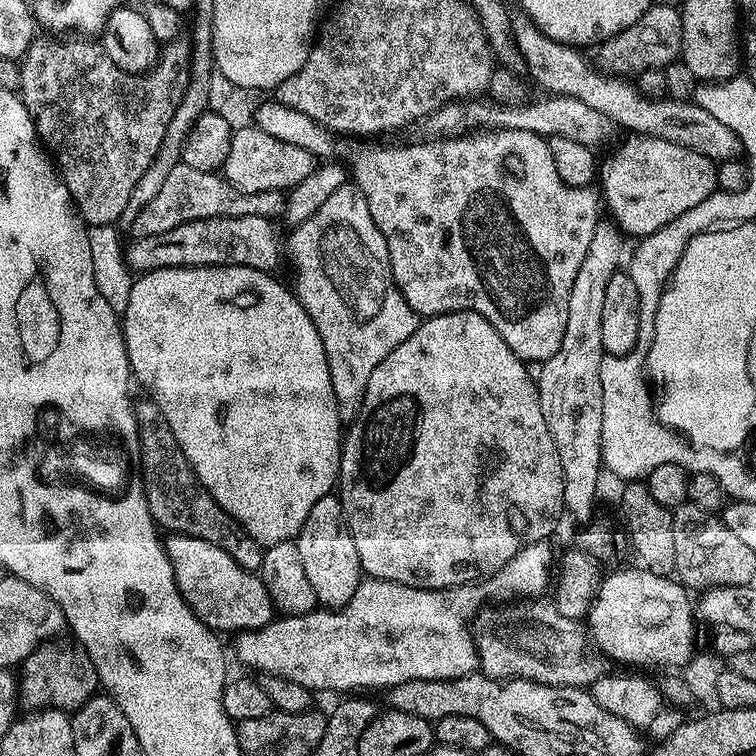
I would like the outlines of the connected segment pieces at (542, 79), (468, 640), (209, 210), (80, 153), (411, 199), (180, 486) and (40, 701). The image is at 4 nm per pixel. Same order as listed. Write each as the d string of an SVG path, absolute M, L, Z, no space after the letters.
M517 27L515 33L516 45L523 63L526 68L528 64L533 82L538 87L545 88L545 93L578 98L578 102L594 106L594 110L606 114L621 129L629 128L632 131L630 133L637 137L662 138L666 142L674 142L674 146L686 146L686 150L694 150L694 154L702 154L713 162L735 160L741 155L742 147L738 134L734 134L730 126L722 126L722 122L718 122L714 114L702 110L702 106L692 100L647 100L636 89L635 83L625 82L620 78L605 78L599 71L588 72L588 64L580 57L583 55L577 49L554 42L537 28Z
M547 539L537 540L534 544L526 544L521 548L520 553L514 558L510 558L510 562L506 562L506 566L502 566L502 570L498 570L493 574L479 582L471 584L459 584L456 588L411 588L410 586L402 586L398 582L386 582L385 580L374 580L371 578L361 579L358 590L354 590L354 598L350 598L350 602L346 602L344 608L335 610L317 610L307 612L301 616L281 615L279 618L273 618L266 626L261 628L250 629L248 632L239 633L235 637L236 640L236 656L248 668L253 668L256 674L265 676L281 676L290 682L298 682L298 686L306 686L313 690L321 688L324 692L344 692L340 694L350 694L354 688L381 688L387 690L402 682L410 682L411 680L453 680L459 676L468 676L472 672L477 671L478 657L476 655L476 637L473 629L468 629L468 623L472 619L477 619L476 611L491 598L492 592L502 599L508 600L504 602L512 602L517 598L540 598L544 591L548 588L548 583L554 580L554 564L552 568L552 548L548 545Z
M182 162L170 170L166 182L158 189L158 194L134 218L130 226L133 237L166 234L166 230L174 230L174 226L182 226L186 222L194 222L202 218L215 216L267 216L275 217L275 212L282 208L282 196L279 192L259 192L246 194L238 192L233 184L222 182L221 177L214 172L194 170Z
M76 38L80 40L68 40L65 44L47 44L40 39L33 39L22 57L18 95L34 122L41 145L50 153L60 173L63 187L72 195L81 220L88 226L116 224L122 210L126 210L130 190L138 186L138 178L154 162L154 154L158 154L158 146L166 138L166 126L170 126L170 118L178 110L178 102L188 85L189 45L169 43L151 72L137 74L114 66L103 47L91 39Z
M492 128L491 130L476 130L471 134L456 134L451 138L432 138L436 140L428 140L425 144L368 144L372 142L364 142L361 148L356 148L352 152L352 168L350 164L350 176L354 179L354 186L366 198L366 206L370 206L370 218L374 218L374 226L378 226L378 230L382 230L382 238L386 238L386 246L390 254L390 266L392 267L392 277L396 283L396 288L402 294L402 298L417 316L427 318L430 316L441 316L453 310L462 312L477 312L482 314L482 318L486 318L486 322L490 322L490 326L494 326L494 330L498 330L498 334L502 334L502 338L506 342L506 346L510 346L510 350L514 350L514 354L518 354L520 359L525 362L543 362L554 358L554 354L558 354L558 346L562 346L562 334L566 334L566 314L570 310L570 286L574 286L574 278L578 278L578 266L582 266L582 258L586 258L586 249L590 246L590 238L594 238L594 230L602 222L600 216L600 208L602 209L602 200L599 195L592 193L591 187L575 188L574 186L566 186L566 182L562 182L562 178L558 178L558 170L554 166L554 158L550 158L550 146L547 139L538 134L534 134L530 130L514 130L513 128Z
M151 399L135 405L136 421L140 427L140 470L144 478L144 493L152 519L161 529L181 536L197 536L210 546L218 546L218 550L226 550L240 568L248 572L259 573L264 561L264 548L208 493L208 489L197 480L190 462L186 462L186 454L182 454L182 446L178 446L178 438L164 421L160 407Z
M57 638L39 644L18 672L18 704L24 710L58 708L61 712L75 713L91 696L97 695L100 679L90 662L90 654L74 638Z

